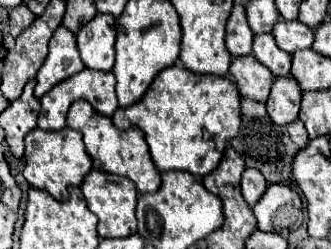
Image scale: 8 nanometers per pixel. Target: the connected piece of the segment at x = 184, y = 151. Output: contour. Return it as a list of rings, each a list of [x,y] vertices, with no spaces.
[[[171,65],[153,79],[137,103],[119,107],[111,119],[123,129],[139,127],[145,133],[151,159],[159,171],[181,169],[203,177],[219,165],[227,141],[239,131],[239,91],[227,77],[195,75],[185,67]]]

